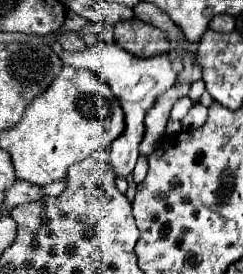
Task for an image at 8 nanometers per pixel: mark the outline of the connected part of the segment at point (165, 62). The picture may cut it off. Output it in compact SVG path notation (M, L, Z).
M102 41L102 43L90 45L82 51L74 51L74 53L62 51L60 59L64 65L98 73L110 85L114 97L120 101L120 107L122 107L124 117L126 117L126 129L110 147L110 151L112 151L110 153L110 165L114 167L116 175L126 177L134 169L136 159L138 159L138 145L144 139L144 129L146 129L144 127L146 113L154 107L156 97L174 85L176 71L172 69L168 55L156 55L156 57L144 59L144 57L136 57L136 55L122 51L122 47L118 47L116 43L104 43Z

